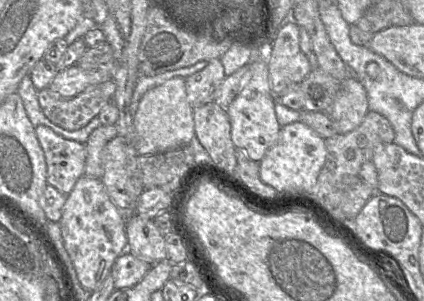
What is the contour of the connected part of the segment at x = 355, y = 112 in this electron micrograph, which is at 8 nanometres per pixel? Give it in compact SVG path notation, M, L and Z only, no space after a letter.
M346 78L340 84L329 112L339 134L356 129L369 112L367 93L358 79Z

